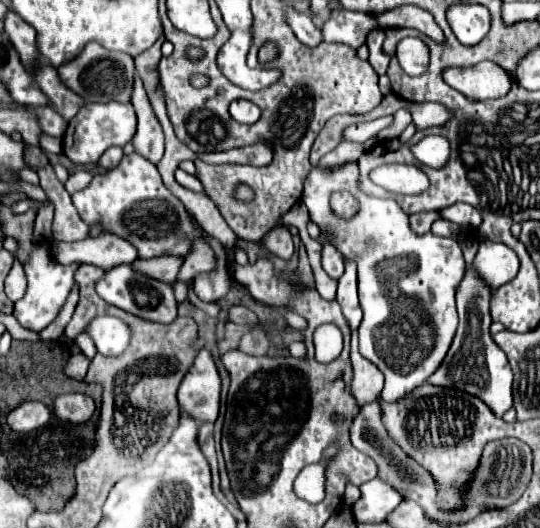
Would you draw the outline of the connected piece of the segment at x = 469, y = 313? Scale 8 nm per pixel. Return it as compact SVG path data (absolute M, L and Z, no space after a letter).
M467 236L461 240L461 250L465 256L465 278L461 280L457 288L457 312L459 312L459 328L453 338L453 344L441 362L441 366L429 376L429 384L433 386L449 386L465 390L473 396L479 396L485 400L485 404L497 414L503 416L513 406L511 396L511 382L513 372L507 362L505 352L493 342L489 326L491 326L491 296L493 290L489 284L479 276L479 272L473 268L473 258L477 254L479 242L473 236Z

